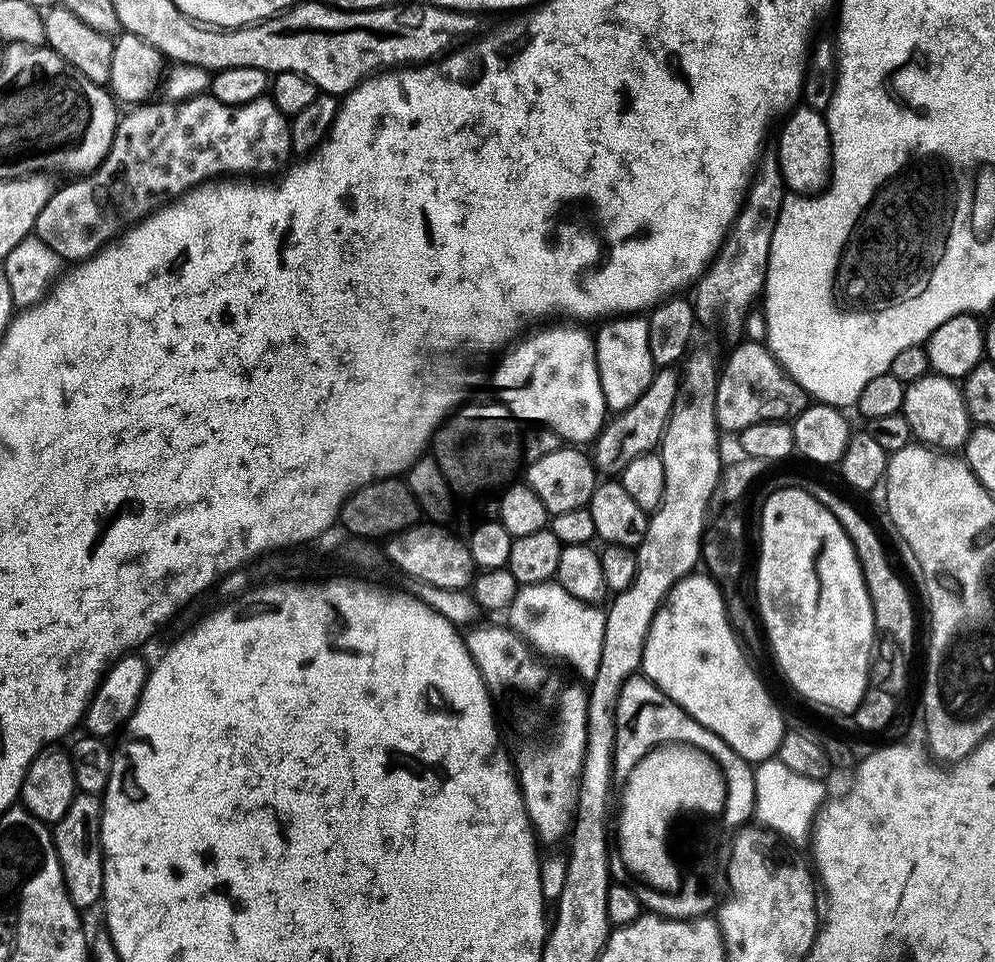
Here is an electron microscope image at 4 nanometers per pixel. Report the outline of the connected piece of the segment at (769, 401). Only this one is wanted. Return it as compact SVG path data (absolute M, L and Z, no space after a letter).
M748 340L745 344L738 345L737 348L729 354L728 361L725 362L724 366L722 364L722 367L719 369L718 379L716 382L716 423L721 429L723 429L723 431L725 428L726 431L732 432L732 434L738 434L743 430L743 428L750 424L756 424L759 420L787 421L789 418L795 418L795 416L800 412L804 411L804 409L808 407L809 403L810 397L808 393L804 391L804 387L785 372L784 367L782 367L781 364L776 361L775 356L772 355L767 343L760 342L760 344L755 344L754 341Z

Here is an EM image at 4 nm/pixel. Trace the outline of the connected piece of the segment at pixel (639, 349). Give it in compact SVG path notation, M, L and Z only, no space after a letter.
M616 318L608 323L605 323L605 328L594 336L596 365L604 395L604 407L609 413L619 414L634 406L648 389L654 375L654 365L650 358L647 319Z

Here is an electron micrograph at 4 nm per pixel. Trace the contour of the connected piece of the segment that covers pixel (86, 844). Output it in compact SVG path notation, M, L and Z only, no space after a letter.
M80 792L70 802L66 814L51 829L52 841L58 854L64 885L70 902L77 910L101 903L104 895L104 847L100 844L100 813L102 800L91 792Z

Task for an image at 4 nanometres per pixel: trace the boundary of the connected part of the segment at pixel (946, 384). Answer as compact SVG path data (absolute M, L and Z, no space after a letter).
M929 374L918 378L904 390L904 406L902 409L906 422L910 422L910 430L917 441L937 450L963 449L968 439L970 421L964 405L964 393L955 379Z

